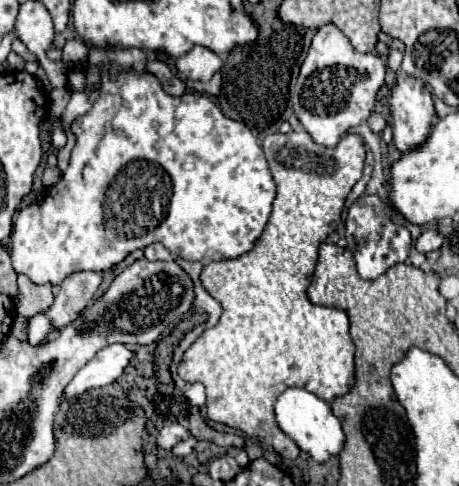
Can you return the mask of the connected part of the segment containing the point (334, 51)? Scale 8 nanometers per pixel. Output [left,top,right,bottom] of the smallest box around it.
[292,24,386,148]

